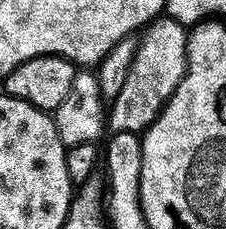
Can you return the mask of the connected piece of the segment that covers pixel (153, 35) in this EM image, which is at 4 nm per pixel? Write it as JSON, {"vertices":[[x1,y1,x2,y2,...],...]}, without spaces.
{"vertices":[[158,18,144,29,140,37,137,57,130,70,127,84,122,88,125,104,121,104,121,112,111,112,114,133,135,132,144,134,158,120,165,105,179,90,189,65,187,46,189,32,186,25,168,18]]}

